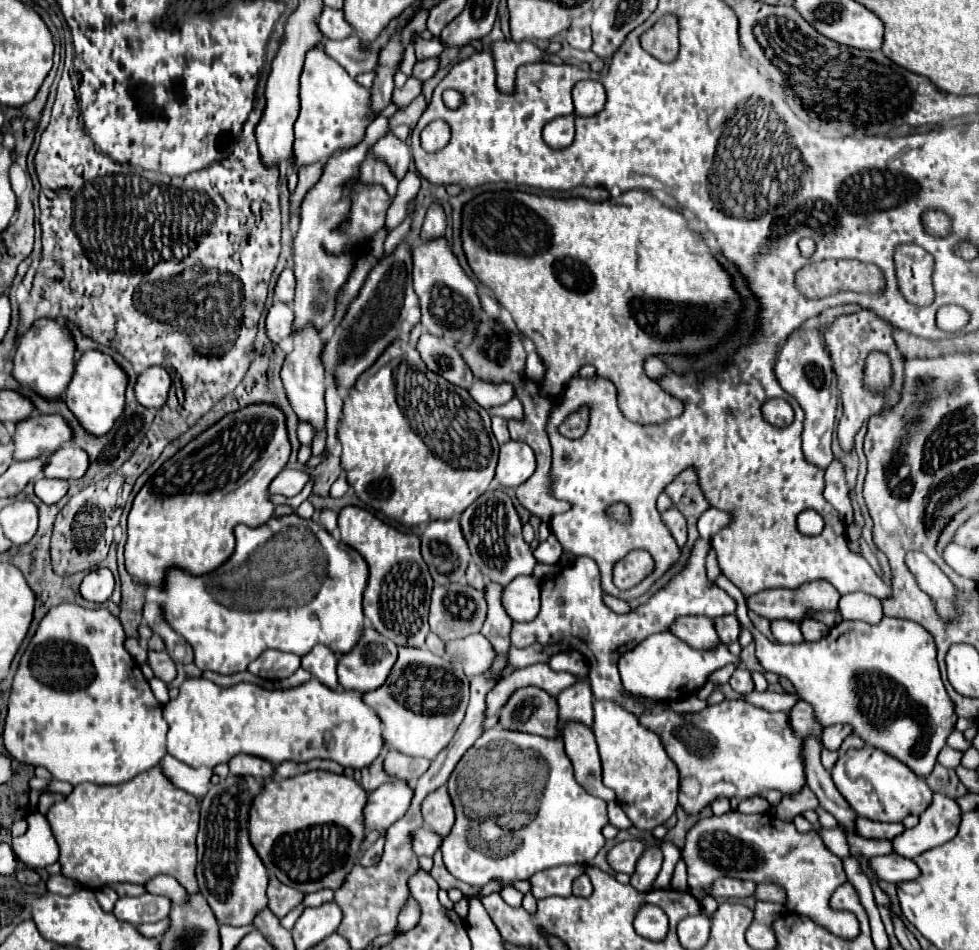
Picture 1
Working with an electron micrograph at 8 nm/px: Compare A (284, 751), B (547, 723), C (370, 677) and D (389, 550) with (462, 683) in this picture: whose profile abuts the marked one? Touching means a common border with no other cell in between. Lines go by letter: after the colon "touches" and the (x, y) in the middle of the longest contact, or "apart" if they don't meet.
A: touches (378, 717)
B: apart
C: touches (388, 676)
D: touches (411, 647)

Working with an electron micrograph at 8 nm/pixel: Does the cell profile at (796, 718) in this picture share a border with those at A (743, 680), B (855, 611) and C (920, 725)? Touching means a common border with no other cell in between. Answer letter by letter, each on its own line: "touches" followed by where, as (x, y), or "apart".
A: apart
B: apart
C: touches (811, 711)

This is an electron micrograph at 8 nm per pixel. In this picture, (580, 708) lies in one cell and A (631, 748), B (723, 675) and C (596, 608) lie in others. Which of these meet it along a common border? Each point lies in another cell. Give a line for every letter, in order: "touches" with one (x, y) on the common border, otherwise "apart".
A: touches (593, 712)
B: apart
C: touches (590, 687)

